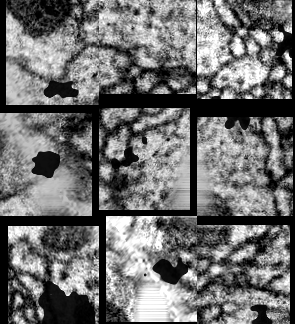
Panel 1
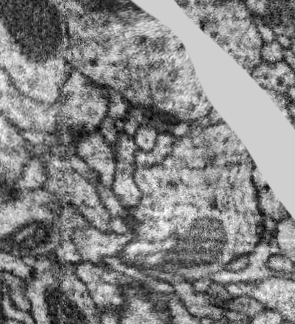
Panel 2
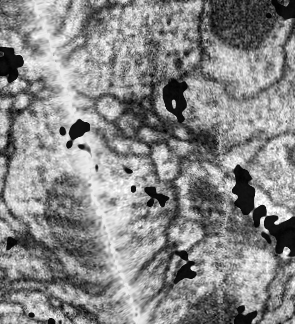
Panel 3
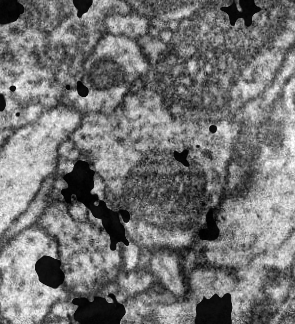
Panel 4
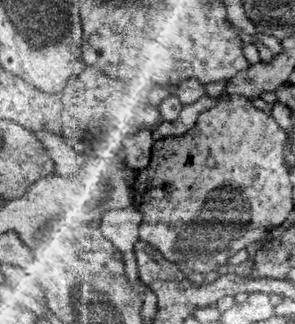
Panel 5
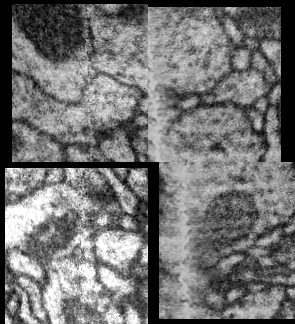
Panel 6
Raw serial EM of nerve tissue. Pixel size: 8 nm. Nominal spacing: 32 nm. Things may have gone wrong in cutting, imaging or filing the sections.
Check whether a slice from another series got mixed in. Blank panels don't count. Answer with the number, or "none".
4

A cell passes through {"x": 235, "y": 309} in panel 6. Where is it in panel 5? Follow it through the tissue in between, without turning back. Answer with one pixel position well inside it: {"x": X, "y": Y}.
{"x": 259, "y": 307}

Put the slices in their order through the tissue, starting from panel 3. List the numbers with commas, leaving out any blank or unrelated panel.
3, 5, 1, 6, 2

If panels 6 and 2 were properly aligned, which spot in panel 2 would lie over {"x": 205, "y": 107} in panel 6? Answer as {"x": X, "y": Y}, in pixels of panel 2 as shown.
{"x": 198, "y": 131}

